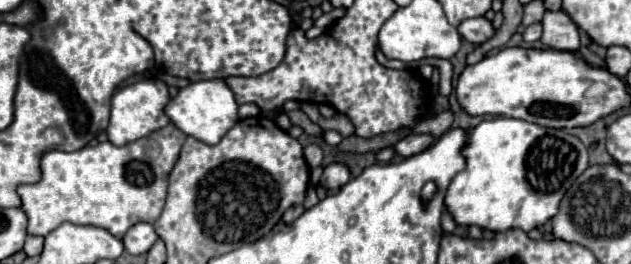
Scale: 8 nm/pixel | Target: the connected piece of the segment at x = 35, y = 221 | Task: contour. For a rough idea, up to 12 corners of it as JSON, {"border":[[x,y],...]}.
{"border":[[186,134],[42,156],[28,234],[156,222]]}

